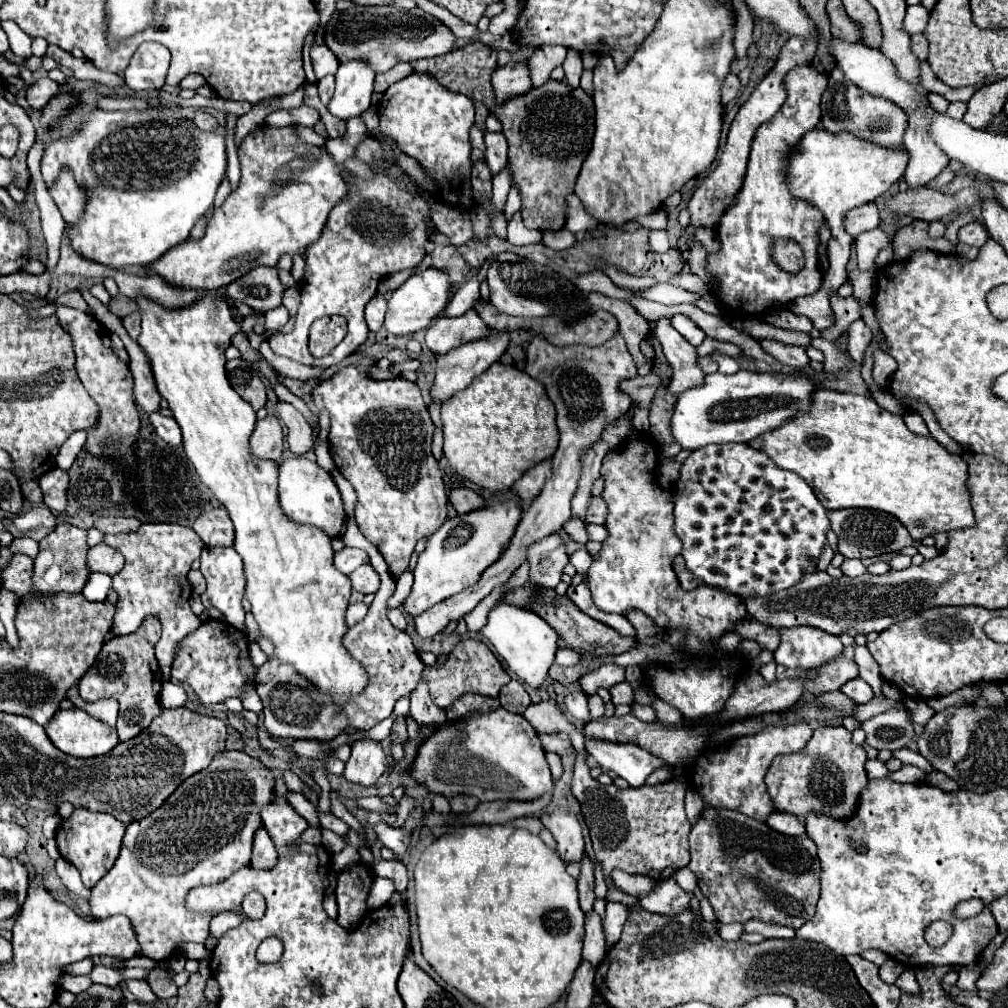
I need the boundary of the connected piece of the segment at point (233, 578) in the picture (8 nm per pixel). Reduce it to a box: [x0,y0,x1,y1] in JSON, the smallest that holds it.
[200,547,246,629]

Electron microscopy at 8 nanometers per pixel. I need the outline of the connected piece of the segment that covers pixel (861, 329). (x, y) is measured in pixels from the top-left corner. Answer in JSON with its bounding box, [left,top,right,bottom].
[848,319,872,363]

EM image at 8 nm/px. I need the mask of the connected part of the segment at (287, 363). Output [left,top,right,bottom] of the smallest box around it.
[260,341,324,381]

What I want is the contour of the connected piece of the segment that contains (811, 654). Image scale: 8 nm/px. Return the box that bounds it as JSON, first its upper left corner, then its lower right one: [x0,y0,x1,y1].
[774,627,844,669]

